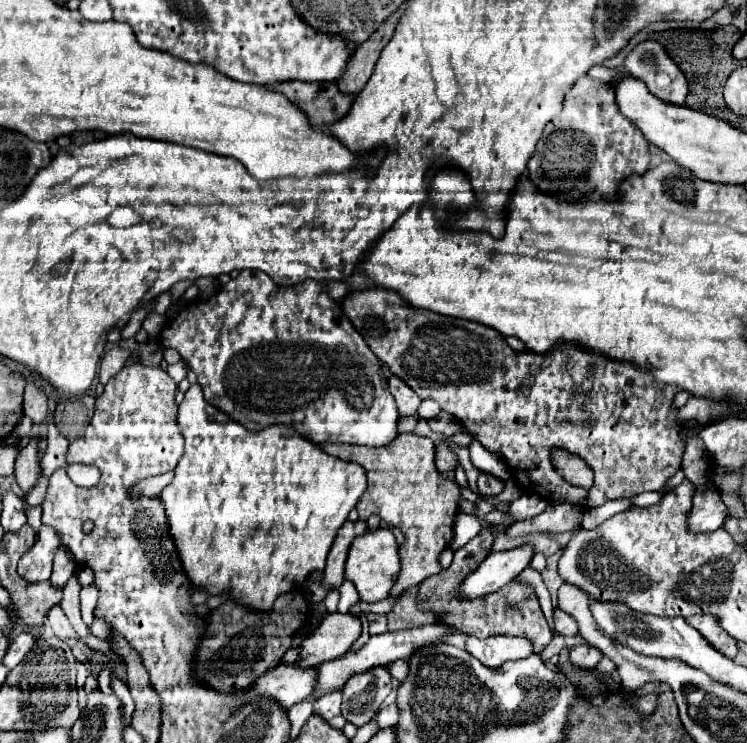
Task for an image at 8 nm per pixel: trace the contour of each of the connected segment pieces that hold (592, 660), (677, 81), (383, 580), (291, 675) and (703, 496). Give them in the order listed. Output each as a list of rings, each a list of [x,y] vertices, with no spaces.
[[[577,645],[571,649],[571,663],[581,669],[595,669],[595,665],[601,661],[601,651],[587,645]]]
[[[651,39],[637,43],[625,57],[625,69],[635,79],[641,79],[661,101],[685,105],[689,81],[661,43]]]
[[[377,529],[367,531],[365,535],[357,537],[349,549],[347,565],[345,565],[345,579],[355,583],[361,601],[377,603],[385,601],[391,595],[391,589],[395,585],[395,579],[401,571],[401,555],[399,555],[399,543],[391,529]]]
[[[297,661],[281,663],[259,677],[255,685],[251,685],[251,689],[247,691],[247,699],[267,695],[289,709],[315,691],[315,677],[319,677],[319,665],[303,667]]]
[[[713,485],[699,487],[693,497],[691,513],[687,515],[687,529],[693,533],[715,531],[723,525],[727,517],[725,503],[721,501],[719,491]]]

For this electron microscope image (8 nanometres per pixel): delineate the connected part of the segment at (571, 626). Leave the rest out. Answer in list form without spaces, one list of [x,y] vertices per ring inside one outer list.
[[[553,609],[553,625],[559,635],[579,635],[575,619],[571,615],[563,613],[561,609]]]

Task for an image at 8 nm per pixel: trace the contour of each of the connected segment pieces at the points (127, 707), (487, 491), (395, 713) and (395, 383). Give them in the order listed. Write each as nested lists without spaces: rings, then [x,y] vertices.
[[[112,677],[111,688],[113,693],[119,697],[123,707],[123,721],[125,725],[131,726],[133,720],[133,711],[135,710],[135,703],[130,694],[129,687],[123,683],[119,678]]]
[[[481,473],[479,481],[477,481],[477,487],[479,487],[481,495],[499,495],[503,491],[503,481],[489,475],[489,473]]]
[[[391,703],[387,709],[383,709],[381,713],[379,713],[379,727],[387,727],[387,725],[395,725],[397,721],[399,721],[399,713],[401,713],[401,709],[397,707],[397,703]]]
[[[391,377],[389,379],[389,391],[393,393],[395,401],[397,401],[397,409],[401,415],[417,415],[421,399],[417,397],[417,393],[401,381],[401,377]]]

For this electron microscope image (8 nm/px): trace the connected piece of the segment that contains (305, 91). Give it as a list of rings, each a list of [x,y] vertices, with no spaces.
[[[285,81],[273,87],[275,91],[283,93],[287,99],[297,103],[307,115],[313,125],[321,129],[331,127],[333,123],[341,121],[353,105],[355,95],[341,93],[337,83],[305,83],[305,81]]]

